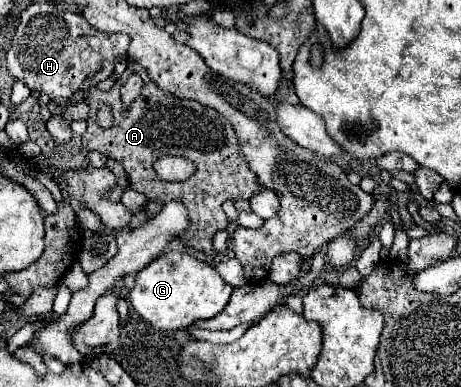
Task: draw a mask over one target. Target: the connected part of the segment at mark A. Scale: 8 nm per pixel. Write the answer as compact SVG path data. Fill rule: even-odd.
M128 64L126 72L116 80L116 84L108 90L108 92L102 92L98 88L90 88L88 90L88 96L86 96L86 104L90 106L90 116L88 116L88 128L86 128L86 134L84 134L84 148L86 150L98 150L102 152L104 156L108 158L114 158L118 162L122 162L124 170L128 172L128 182L134 190L142 192L148 200L152 198L158 198L162 200L164 204L168 200L182 200L190 212L190 228L186 228L186 232L180 236L188 246L196 248L196 250L204 250L208 254L214 254L214 248L212 248L212 236L218 232L218 230L226 230L228 226L228 220L226 220L226 214L222 212L222 204L224 200L250 200L250 196L260 188L258 184L258 178L254 176L254 172L250 172L250 166L246 164L246 160L242 158L240 154L240 140L232 128L232 124L220 114L216 112L214 108L208 108L208 106L202 106L194 100L182 100L182 98L176 98L164 90L160 90L146 74L146 70L140 66L140 64ZM136 72L142 76L144 80L144 88L140 92L140 96L132 102L132 108L128 112L128 116L122 116L122 100L120 100L120 88L124 86L126 78ZM108 104L112 108L112 116L114 116L114 124L112 128L102 128L98 126L96 122L96 114L98 110ZM168 154L174 154L174 156L184 156L184 158L190 158L192 162L196 162L198 170L194 176L190 176L188 180L184 182L166 182L162 180L152 164L160 158L160 156L168 156Z

